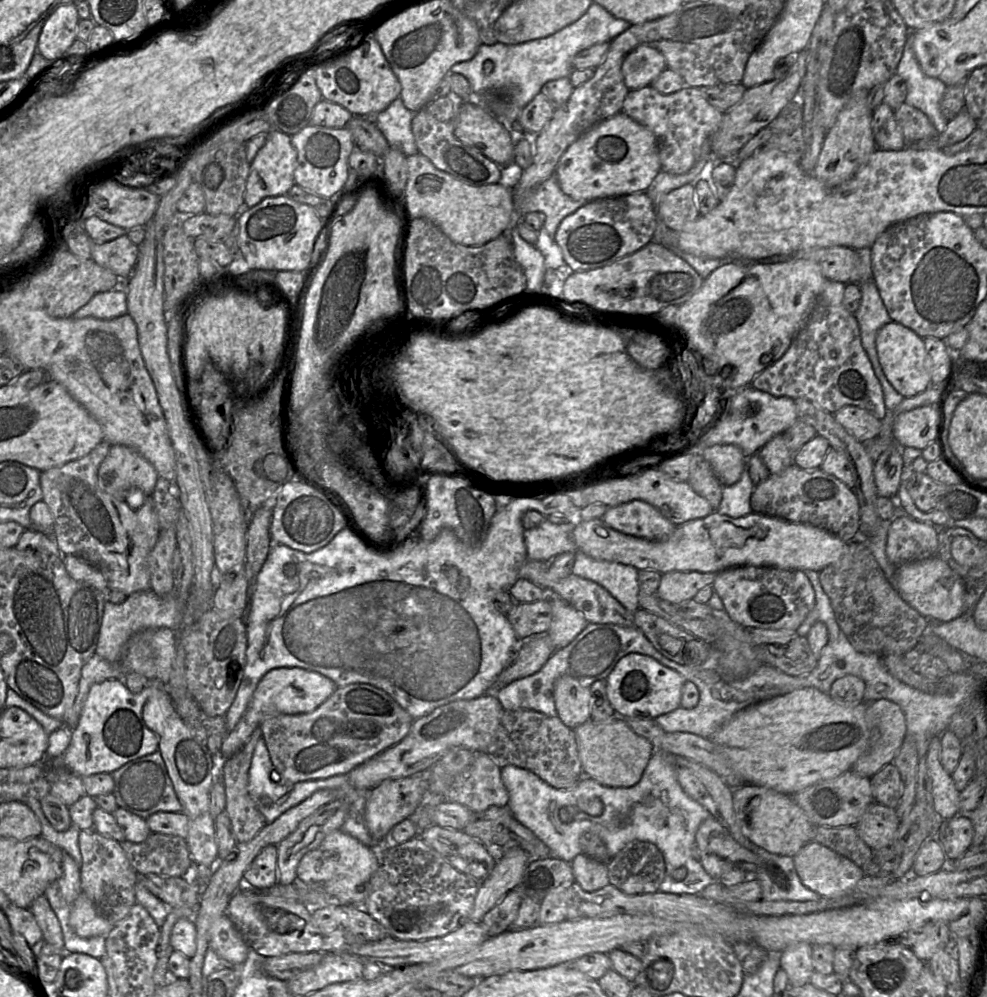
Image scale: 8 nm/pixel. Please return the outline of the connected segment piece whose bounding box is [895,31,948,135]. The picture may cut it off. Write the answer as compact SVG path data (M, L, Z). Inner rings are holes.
M909 31L895 73L907 85L907 95L904 102L921 110L929 118L939 135L944 132L948 124L940 107L947 86L941 80L929 77L921 70L912 45L912 33Z

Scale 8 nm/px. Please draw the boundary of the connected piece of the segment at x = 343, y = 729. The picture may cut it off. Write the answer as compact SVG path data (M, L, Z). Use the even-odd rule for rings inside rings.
M355 683L337 688L329 698L310 713L279 714L264 720L260 734L271 762L280 778L279 783L293 784L348 774L371 757L400 742L409 732L414 719L388 693L370 684Z

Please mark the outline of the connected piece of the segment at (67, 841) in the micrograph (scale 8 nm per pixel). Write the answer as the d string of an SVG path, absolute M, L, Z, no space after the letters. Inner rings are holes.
M30 798L24 803L34 812L39 820L41 824L41 836L59 847L62 851L67 852L80 868L82 856L79 849L78 838L81 830L72 823L66 831L57 831L45 817L41 804L37 799Z

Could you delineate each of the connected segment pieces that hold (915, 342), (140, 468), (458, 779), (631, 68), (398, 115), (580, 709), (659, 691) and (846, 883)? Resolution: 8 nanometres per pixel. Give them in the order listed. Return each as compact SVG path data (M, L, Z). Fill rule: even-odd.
M895 321L884 325L876 335L876 350L882 370L890 384L904 398L922 393L931 385L930 358L923 339Z
M117 444L111 446L97 476L100 488L119 500L126 500L132 489L140 489L144 497L151 497L159 477L153 465L135 449Z
M474 752L475 758L470 767L456 775L445 791L445 801L466 806L472 812L482 812L497 806L506 807L509 793L501 778L501 768L496 765L486 752Z
M640 45L625 57L621 70L625 85L631 91L651 86L666 68L666 60L659 50Z
M400 98L394 100L385 110L374 116L374 122L387 140L390 149L401 151L406 157L419 153L411 129L414 113L409 111Z
M565 675L555 682L553 696L557 716L567 727L574 730L590 719L590 687Z
M630 653L617 662L606 678L606 692L615 714L619 717L655 719L681 706L682 688L686 681L677 671L662 665L654 658Z
M815 841L801 848L793 862L802 884L826 898L849 893L864 875L854 862Z

